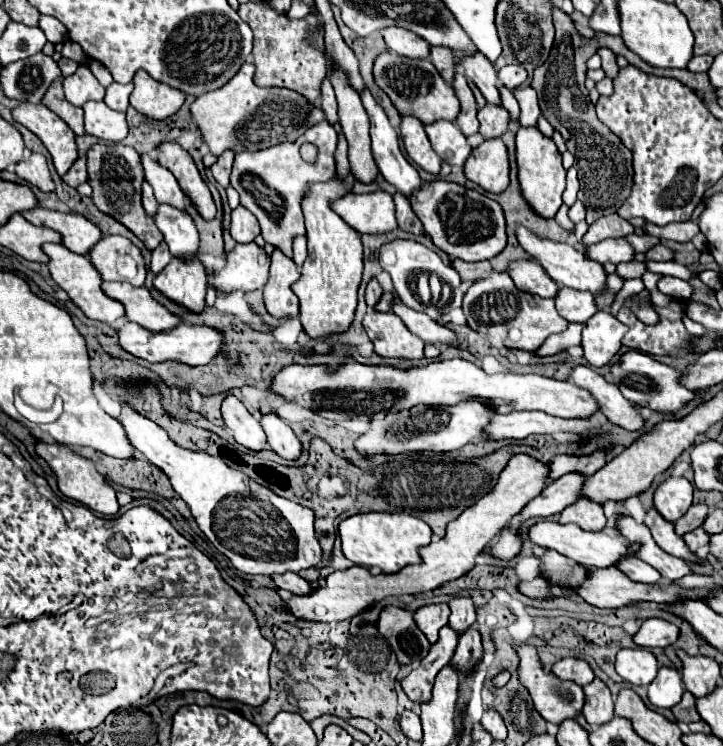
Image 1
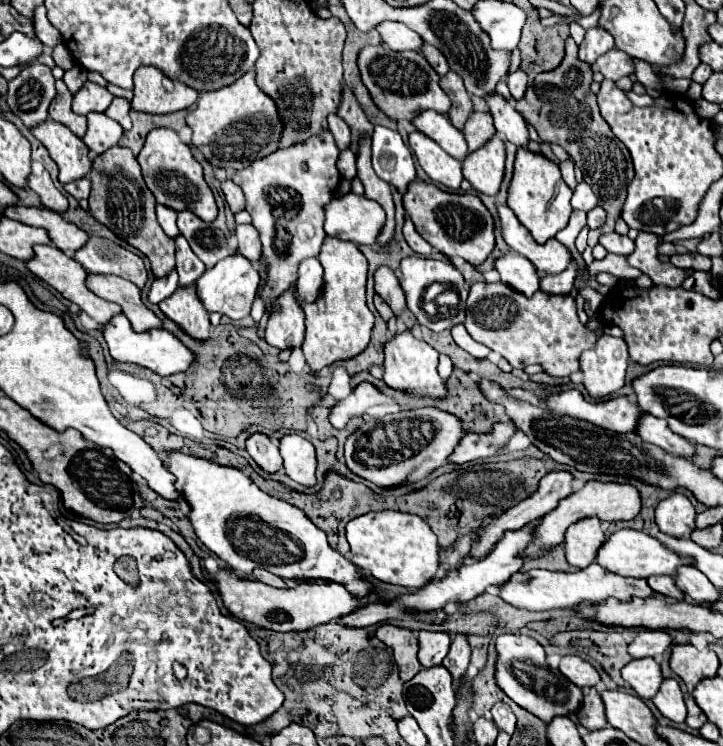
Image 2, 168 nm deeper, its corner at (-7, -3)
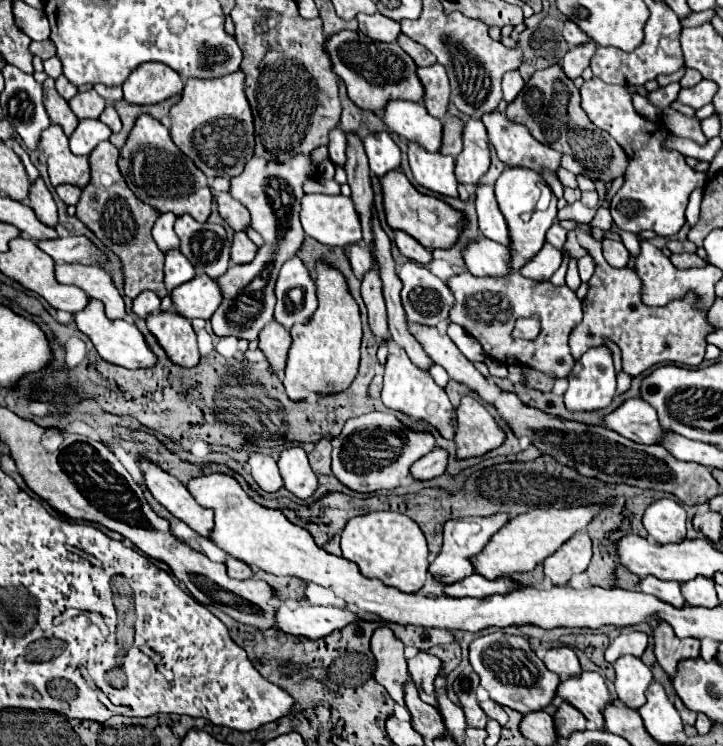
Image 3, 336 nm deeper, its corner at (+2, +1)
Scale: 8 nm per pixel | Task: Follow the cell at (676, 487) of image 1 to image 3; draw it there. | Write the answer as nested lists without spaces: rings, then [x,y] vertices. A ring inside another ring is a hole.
[[[671,498],[655,500],[653,504],[647,506],[643,514],[645,530],[659,544],[685,540],[685,532],[687,532],[685,522],[687,522],[687,514],[683,506]]]

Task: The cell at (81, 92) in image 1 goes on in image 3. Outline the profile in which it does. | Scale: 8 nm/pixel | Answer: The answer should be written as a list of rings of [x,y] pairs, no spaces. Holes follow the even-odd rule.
[[[87,90],[75,94],[69,100],[69,106],[77,118],[97,118],[105,110],[107,102],[95,90]]]

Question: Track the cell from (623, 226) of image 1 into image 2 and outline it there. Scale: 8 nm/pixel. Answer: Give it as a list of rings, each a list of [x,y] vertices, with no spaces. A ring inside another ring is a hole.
[[[616,232],[600,236],[600,244],[602,244],[608,252],[612,252],[612,254],[630,256],[630,254],[634,252],[634,240],[630,240],[628,236],[620,236],[620,234],[616,234]]]

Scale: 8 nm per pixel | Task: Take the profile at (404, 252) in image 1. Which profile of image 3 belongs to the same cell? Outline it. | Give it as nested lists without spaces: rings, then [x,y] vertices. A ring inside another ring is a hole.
[[[415,262],[401,264],[397,274],[403,280],[401,300],[411,324],[439,328],[449,322],[449,310],[455,298],[445,280],[431,274],[427,266]],[[423,292],[435,292],[437,298],[423,298]]]

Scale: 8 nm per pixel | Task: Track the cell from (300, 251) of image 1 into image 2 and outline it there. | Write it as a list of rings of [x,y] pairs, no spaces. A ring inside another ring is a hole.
[[[306,258],[298,266],[298,282],[296,282],[296,300],[298,304],[316,302],[324,284],[324,272],[318,258]]]

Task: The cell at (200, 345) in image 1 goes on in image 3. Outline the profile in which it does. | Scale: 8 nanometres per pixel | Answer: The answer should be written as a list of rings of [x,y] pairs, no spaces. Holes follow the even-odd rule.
[[[89,300],[87,308],[75,314],[75,322],[77,322],[77,328],[91,338],[95,350],[103,360],[125,368],[153,368],[157,364],[155,352],[149,348],[149,344],[145,342],[145,336],[137,330],[137,326],[127,320],[109,320],[99,300]]]

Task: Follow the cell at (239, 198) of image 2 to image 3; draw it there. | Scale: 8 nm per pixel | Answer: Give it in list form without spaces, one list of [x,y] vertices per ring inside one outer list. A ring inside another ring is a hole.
[[[221,192],[217,196],[219,214],[233,230],[245,230],[249,226],[249,212],[243,204],[239,204],[229,192]]]

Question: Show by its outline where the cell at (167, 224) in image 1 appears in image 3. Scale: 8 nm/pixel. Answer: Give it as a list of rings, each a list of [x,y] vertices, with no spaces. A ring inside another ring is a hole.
[[[171,248],[171,252],[165,252],[165,288],[167,288],[167,296],[161,300],[161,310],[167,311],[172,308],[171,292],[177,286],[181,286],[183,282],[191,280],[191,276],[195,276],[195,268],[177,248]]]

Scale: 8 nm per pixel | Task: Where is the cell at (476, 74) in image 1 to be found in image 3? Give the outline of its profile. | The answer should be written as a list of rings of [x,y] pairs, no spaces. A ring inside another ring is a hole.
[[[489,112],[481,122],[489,132],[489,142],[495,146],[497,156],[507,166],[525,166],[535,172],[541,172],[543,168],[555,172],[559,168],[561,154],[537,142],[525,126],[507,120],[503,112]]]

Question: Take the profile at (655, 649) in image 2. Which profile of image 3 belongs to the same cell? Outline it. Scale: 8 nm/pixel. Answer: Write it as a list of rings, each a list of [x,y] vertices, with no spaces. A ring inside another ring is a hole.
[[[625,630],[621,632],[605,650],[605,660],[607,662],[615,662],[619,656],[631,654],[631,656],[641,656],[647,648],[647,634],[645,632],[637,632],[637,630]]]

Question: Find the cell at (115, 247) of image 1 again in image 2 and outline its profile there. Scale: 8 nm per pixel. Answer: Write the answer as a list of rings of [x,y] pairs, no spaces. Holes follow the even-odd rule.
[[[92,236],[78,252],[70,256],[90,274],[114,274],[134,282],[138,288],[142,288],[148,278],[140,256],[106,238]]]

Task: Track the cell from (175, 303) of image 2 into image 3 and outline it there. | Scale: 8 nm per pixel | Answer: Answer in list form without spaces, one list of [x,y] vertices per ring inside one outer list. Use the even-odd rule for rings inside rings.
[[[173,308],[167,312],[151,312],[151,316],[147,316],[147,328],[155,334],[175,364],[191,368],[199,362],[197,338],[191,328],[191,320],[179,316],[179,312]]]

